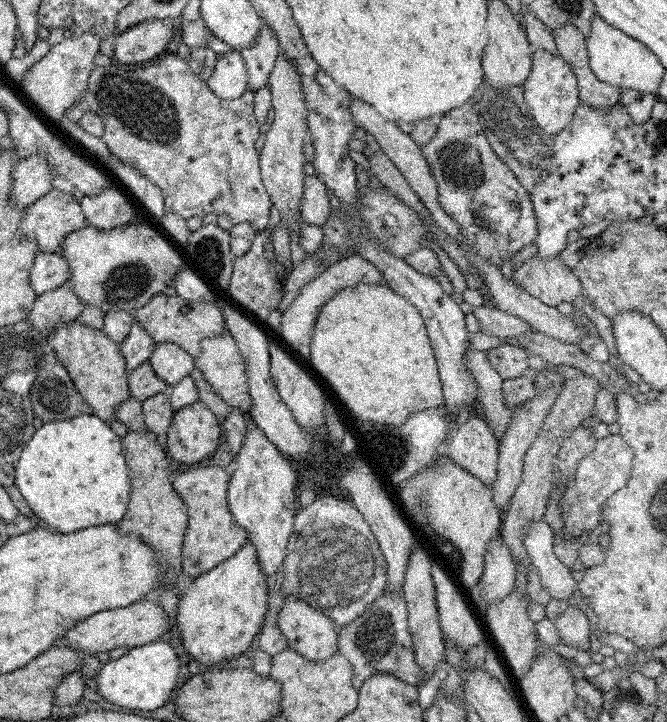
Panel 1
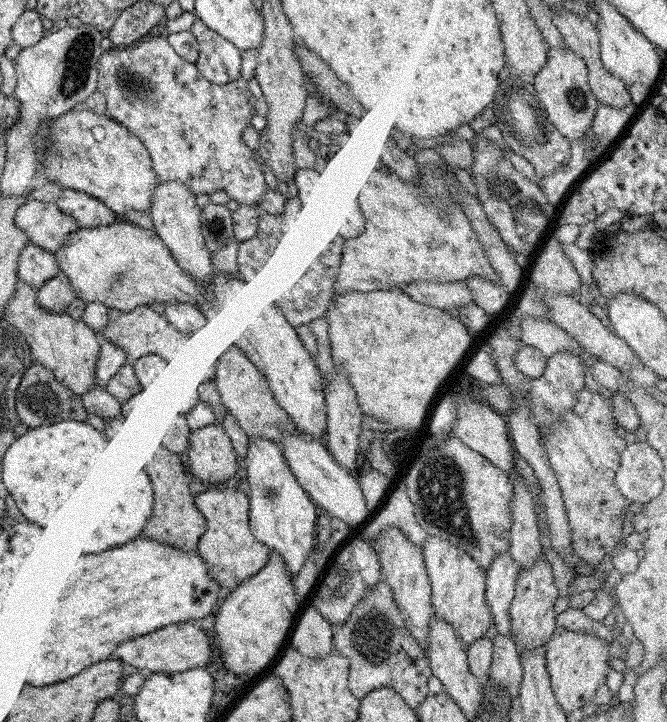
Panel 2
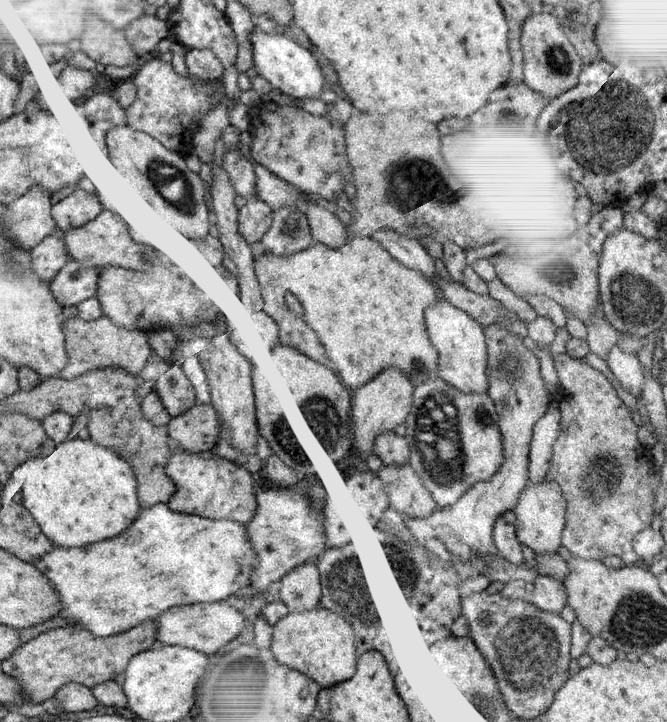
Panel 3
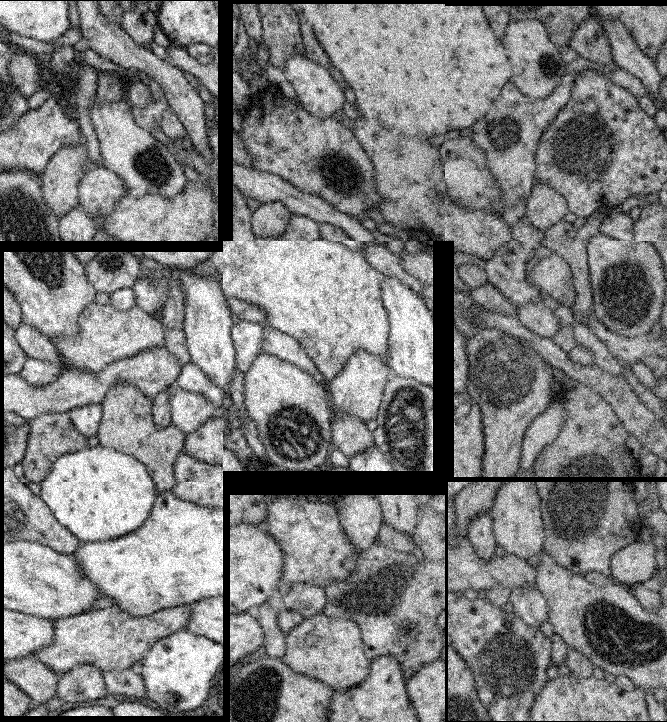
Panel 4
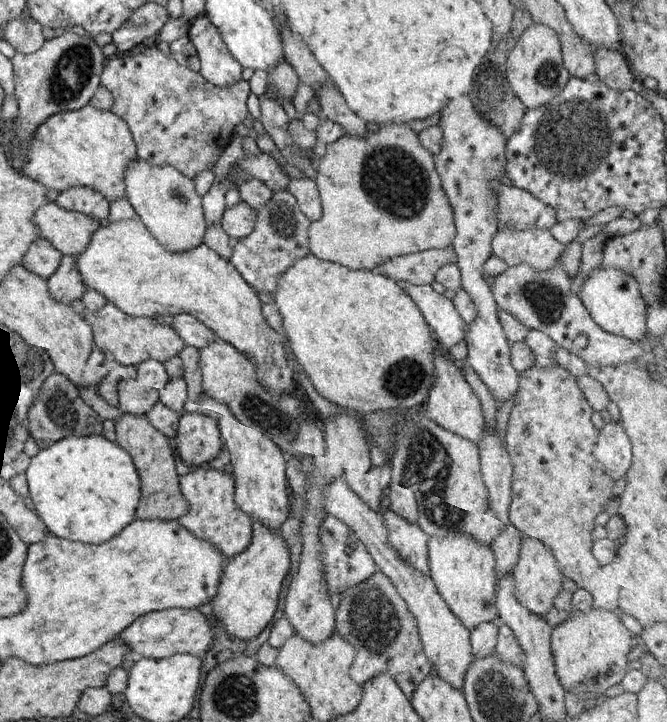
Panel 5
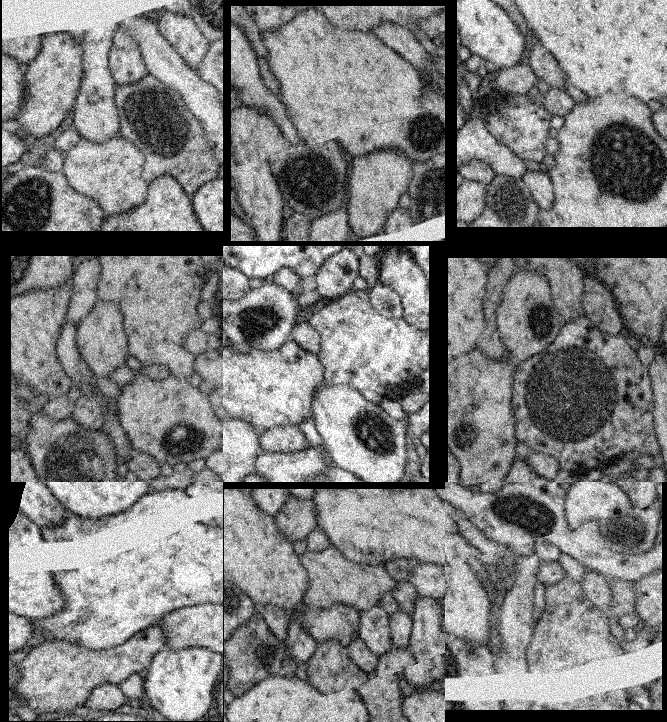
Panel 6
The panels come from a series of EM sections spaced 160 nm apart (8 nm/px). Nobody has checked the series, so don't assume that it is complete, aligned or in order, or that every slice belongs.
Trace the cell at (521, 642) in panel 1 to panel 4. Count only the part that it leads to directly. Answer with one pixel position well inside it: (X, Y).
(518, 526)

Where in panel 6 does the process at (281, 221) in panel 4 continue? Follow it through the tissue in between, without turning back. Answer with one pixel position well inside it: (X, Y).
(470, 199)

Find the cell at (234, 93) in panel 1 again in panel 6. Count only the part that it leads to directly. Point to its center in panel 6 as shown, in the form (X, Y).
(397, 268)

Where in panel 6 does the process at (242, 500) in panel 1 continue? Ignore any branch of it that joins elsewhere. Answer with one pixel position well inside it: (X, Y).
(250, 172)

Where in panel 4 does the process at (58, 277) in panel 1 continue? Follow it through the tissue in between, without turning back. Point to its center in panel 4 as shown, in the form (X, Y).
(77, 228)

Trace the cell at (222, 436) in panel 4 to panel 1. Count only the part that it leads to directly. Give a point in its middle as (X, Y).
(194, 434)

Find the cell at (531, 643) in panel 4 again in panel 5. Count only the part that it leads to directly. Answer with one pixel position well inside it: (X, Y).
(497, 694)

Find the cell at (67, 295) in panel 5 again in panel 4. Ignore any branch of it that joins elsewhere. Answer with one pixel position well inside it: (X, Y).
(114, 268)

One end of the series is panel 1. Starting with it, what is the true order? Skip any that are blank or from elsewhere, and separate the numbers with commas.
1, 2, 5, 6, 3, 4

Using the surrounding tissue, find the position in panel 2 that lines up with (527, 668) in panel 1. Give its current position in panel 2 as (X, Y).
(549, 662)

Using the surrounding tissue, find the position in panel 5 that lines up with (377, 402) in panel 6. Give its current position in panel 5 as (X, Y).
(175, 157)

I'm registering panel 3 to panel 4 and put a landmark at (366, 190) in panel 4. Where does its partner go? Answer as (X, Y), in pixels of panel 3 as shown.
(359, 186)

